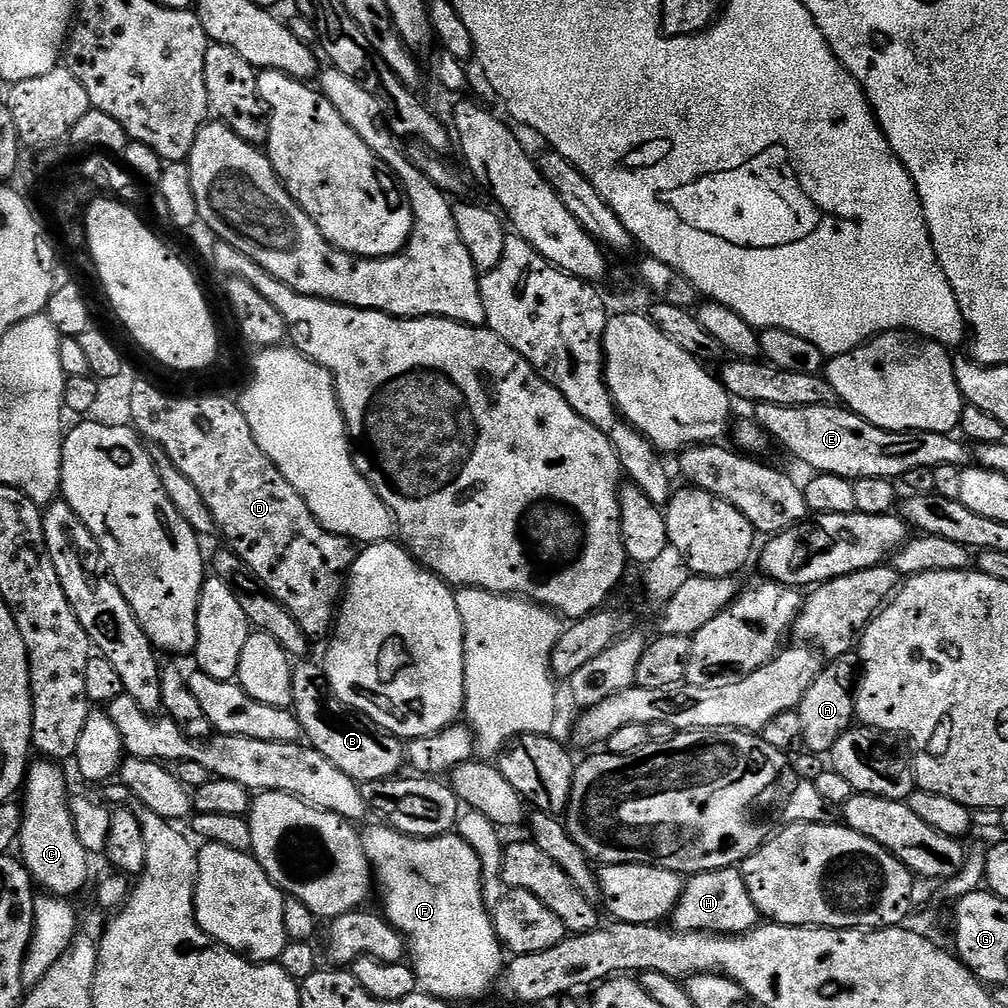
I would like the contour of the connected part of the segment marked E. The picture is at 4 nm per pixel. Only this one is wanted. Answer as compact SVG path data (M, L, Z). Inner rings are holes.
M757 404L754 408L754 419L773 441L776 440L796 460L801 460L811 471L825 476L841 476L853 482L862 478L886 478L895 481L908 470L918 467L936 468L954 466L963 469L974 460L969 445L963 439L942 432L887 432L862 417L849 412L843 406L774 406Z

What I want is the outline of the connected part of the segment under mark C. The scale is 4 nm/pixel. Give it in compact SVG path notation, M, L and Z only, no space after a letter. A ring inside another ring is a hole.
M36 758L28 765L22 785L22 815L18 837L19 859L24 869L32 875L33 885L45 893L72 898L84 888L88 880L90 853L78 842L74 818L68 808L68 780L59 763L47 758Z

